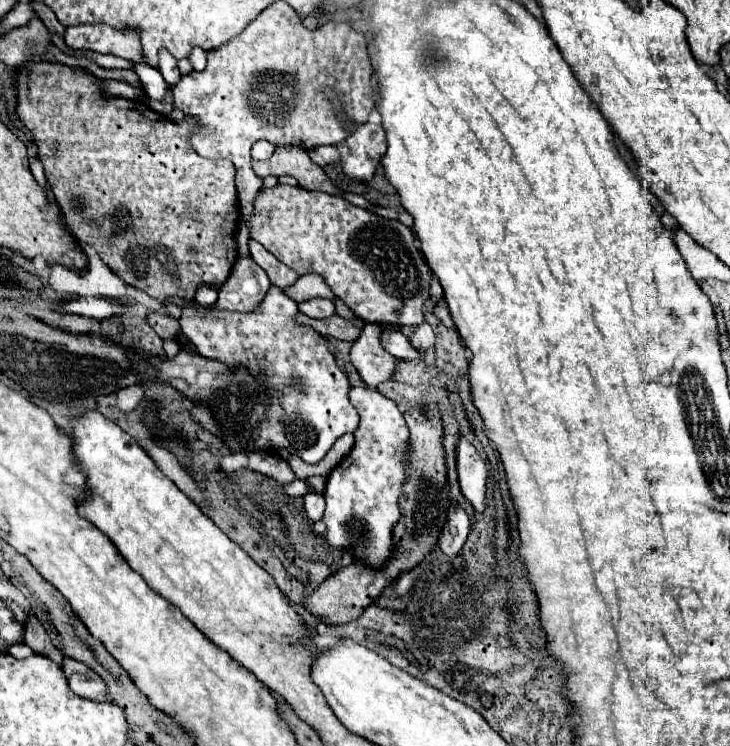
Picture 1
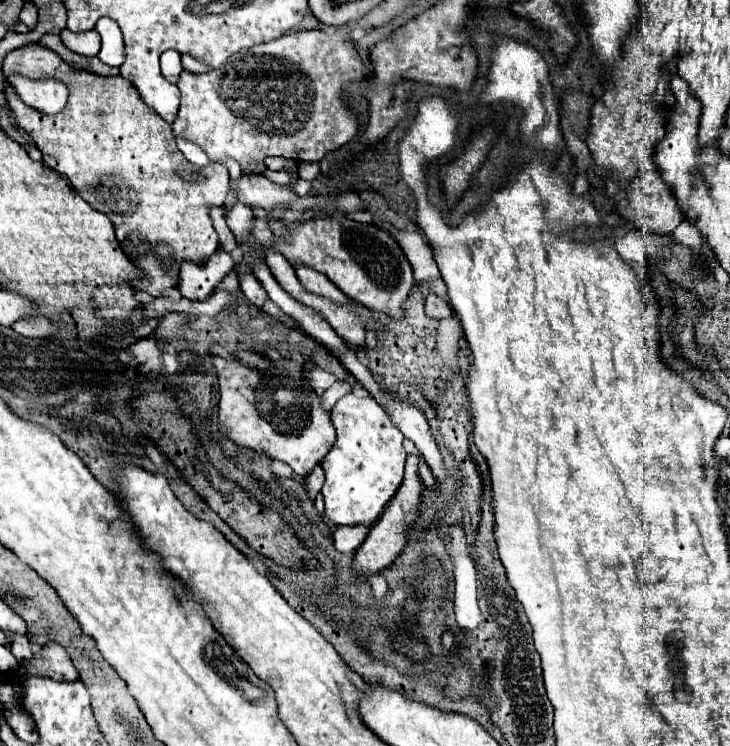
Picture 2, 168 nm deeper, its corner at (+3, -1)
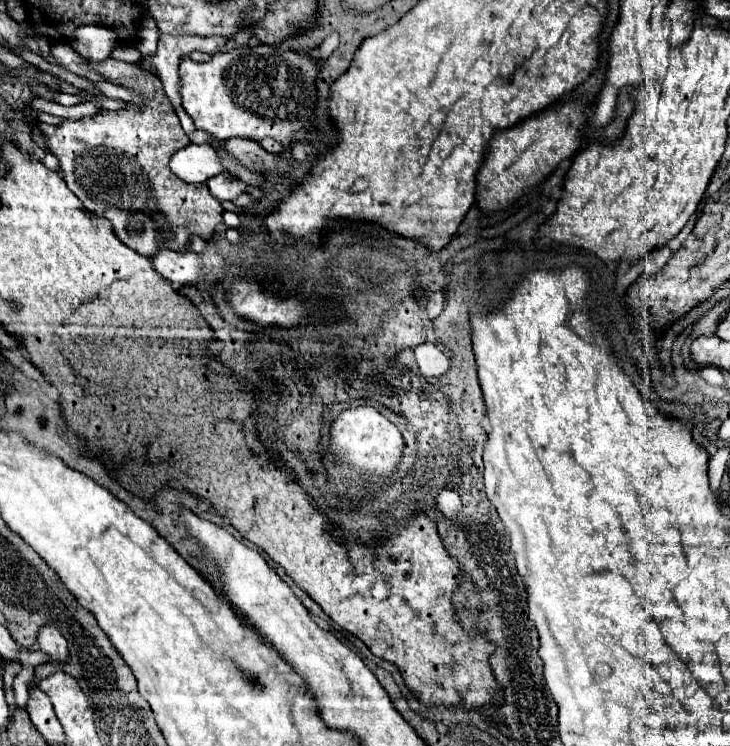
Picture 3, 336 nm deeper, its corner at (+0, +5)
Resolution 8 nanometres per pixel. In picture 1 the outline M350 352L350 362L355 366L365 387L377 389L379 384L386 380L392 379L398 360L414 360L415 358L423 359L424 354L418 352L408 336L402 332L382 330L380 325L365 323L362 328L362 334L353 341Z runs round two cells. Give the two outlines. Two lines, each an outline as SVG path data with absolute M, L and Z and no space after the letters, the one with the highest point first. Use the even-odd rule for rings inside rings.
M365 323L362 334L353 341L350 362L355 366L365 387L377 389L379 384L392 379L398 358L383 349L380 325Z
M382 330L380 341L383 349L390 352L391 356L395 356L398 360L414 360L415 358L423 359L424 354L418 352L408 336L404 336L402 332Z

